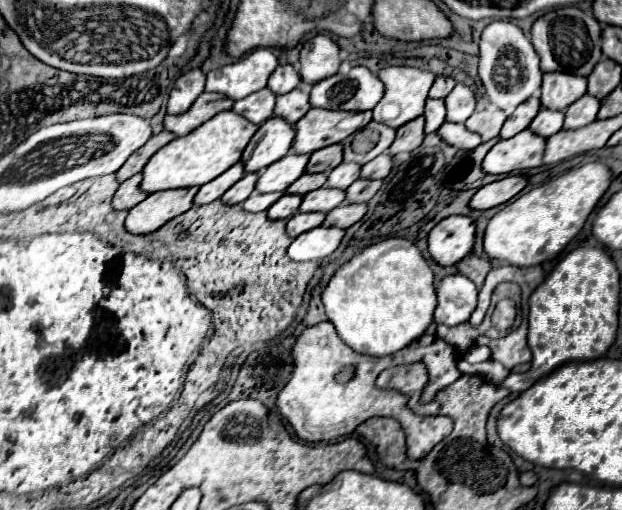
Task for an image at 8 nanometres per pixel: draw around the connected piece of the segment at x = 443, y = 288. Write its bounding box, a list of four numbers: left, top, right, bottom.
[434,273,478,327]

